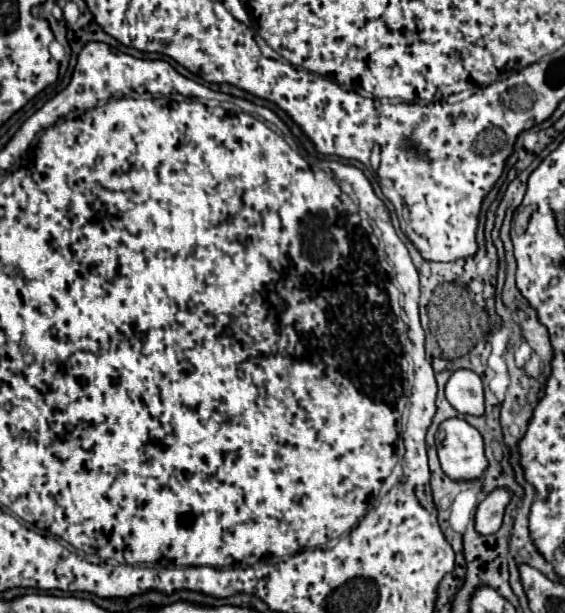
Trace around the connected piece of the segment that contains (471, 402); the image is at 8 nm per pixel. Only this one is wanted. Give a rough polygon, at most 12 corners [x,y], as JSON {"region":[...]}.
{"region":[[456,370],[446,400],[460,414],[484,416],[480,376]]}

